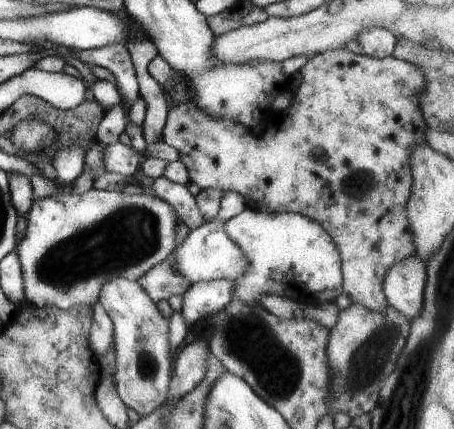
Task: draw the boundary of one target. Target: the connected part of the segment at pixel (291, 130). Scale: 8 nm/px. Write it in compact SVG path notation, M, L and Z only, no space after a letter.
M340 47L339 49L325 50L324 52L315 54L314 56L310 57L309 60L306 61L306 64L303 64L300 67L299 74L301 76L301 82L296 90L294 98L291 100L291 104L283 110L279 110L277 113L275 113L275 119L271 123L265 125L261 132L257 135L248 130L246 127L243 127L241 124L238 124L236 121L228 119L215 119L210 115L206 115L201 110L198 110L192 103L184 101L177 102L173 107L168 109L167 115L165 116L165 123L163 124L161 130L161 140L179 152L178 159L180 159L183 162L183 165L186 167L190 182L194 183L196 186L199 186L201 190L215 186L216 188L223 190L224 193L226 191L236 191L243 196L246 208L262 211L263 213L281 213L284 211L288 213L298 213L303 217L308 217L311 221L316 221L325 230L325 232L328 233L328 236L330 236L334 246L339 250L339 257L341 258L341 273L343 278L341 288L343 292L347 294L347 297L350 297L352 303L356 303L365 306L367 309L380 312L382 309L387 307L386 297L382 292L382 283L384 280L385 272L389 270L390 266L396 264L403 258L414 254L415 252L413 236L407 224L406 201L410 196L412 184L412 177L409 169L409 152L414 147L425 143L423 140L423 130L426 128L426 124L419 105L419 94L425 89L425 78L423 77L423 72L413 64L395 59L392 55L376 60L375 58L370 58L369 56L362 55L360 53L352 53L344 47Z

